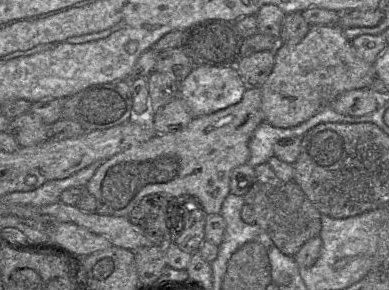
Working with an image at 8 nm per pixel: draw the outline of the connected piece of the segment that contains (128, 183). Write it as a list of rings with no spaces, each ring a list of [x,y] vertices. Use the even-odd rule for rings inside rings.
[[[248,86],[238,103],[209,115],[195,117],[185,128],[155,134],[149,140],[110,157],[100,165],[84,188],[95,197],[96,213],[101,215],[128,217],[132,209],[151,194],[194,196],[207,215],[220,214],[223,201],[230,193],[231,173],[236,167],[248,163],[250,139],[262,122],[264,113],[261,86]]]

